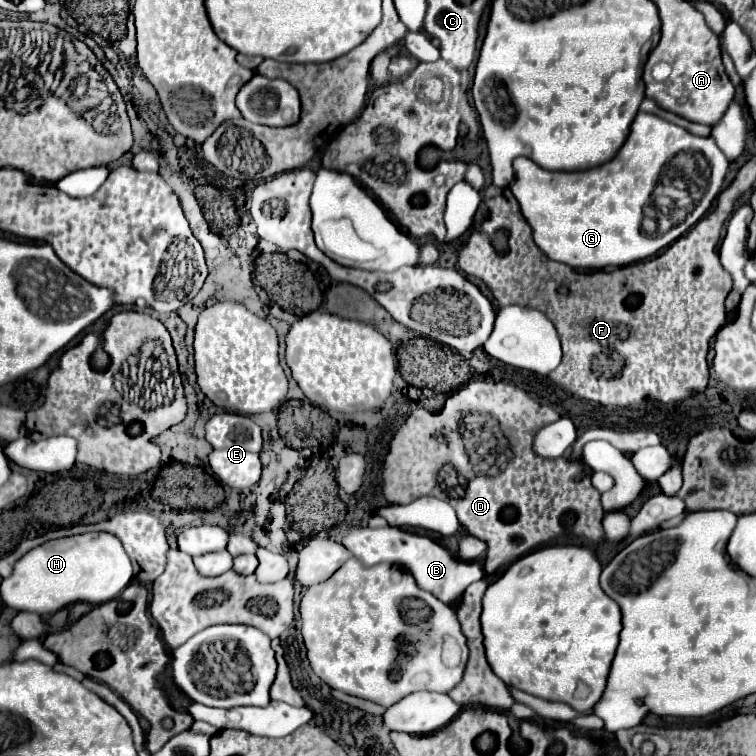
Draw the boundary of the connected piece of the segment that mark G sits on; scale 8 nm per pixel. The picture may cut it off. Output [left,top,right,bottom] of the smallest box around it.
[509,112,728,268]

